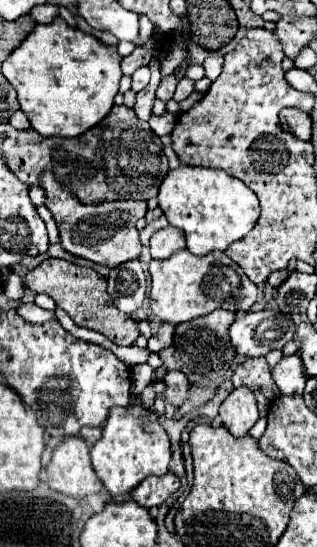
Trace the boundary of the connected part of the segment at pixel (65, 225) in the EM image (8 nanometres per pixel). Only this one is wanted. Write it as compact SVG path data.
M49 175L41 179L41 187L47 193L47 209L53 213L59 225L61 245L65 251L77 257L89 259L93 263L99 263L99 265L107 265L107 267L117 267L121 263L139 259L143 245L139 241L139 231L135 223L147 213L145 201L117 201L117 203L85 205L77 197L73 197L71 191L65 191L55 179L49 179Z

